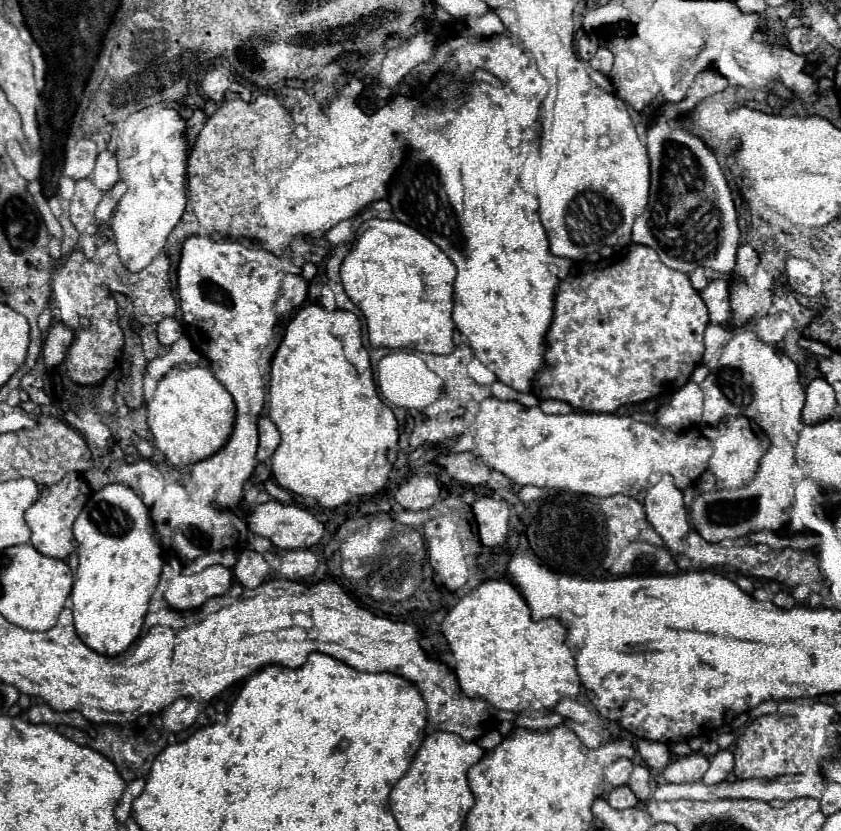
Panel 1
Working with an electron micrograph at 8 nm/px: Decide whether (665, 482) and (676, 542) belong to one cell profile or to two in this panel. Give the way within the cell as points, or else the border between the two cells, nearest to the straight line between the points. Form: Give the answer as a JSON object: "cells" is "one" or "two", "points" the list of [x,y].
{"cells":"one","points":[[672,521],[674,534],[674,540]]}

